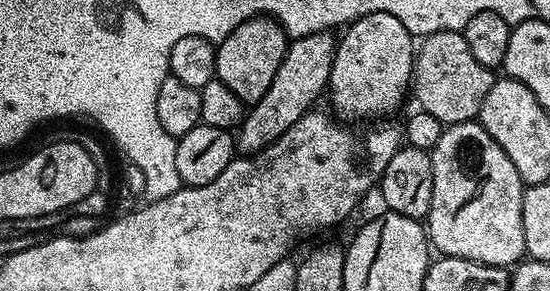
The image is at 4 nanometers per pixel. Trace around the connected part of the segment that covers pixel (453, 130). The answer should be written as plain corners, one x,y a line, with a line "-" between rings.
469,120
443,127
440,142
429,151
432,206
424,218
428,239
442,256
455,256
509,269
527,255
522,197
524,185
512,158
484,130

